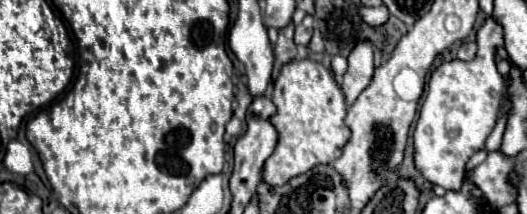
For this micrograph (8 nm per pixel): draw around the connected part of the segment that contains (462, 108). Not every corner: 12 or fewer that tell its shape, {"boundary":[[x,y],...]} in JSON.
{"boundary":[[500,25],[474,61],[430,75],[414,131],[416,167],[458,191],[498,121]]}

